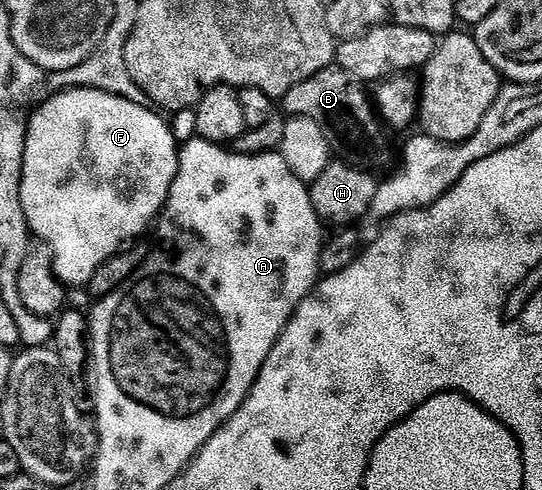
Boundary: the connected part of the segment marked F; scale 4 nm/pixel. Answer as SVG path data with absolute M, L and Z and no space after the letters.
M70 88L69 91L50 95L30 115L29 129L25 139L23 170L21 171L21 205L23 206L23 214L29 223L30 233L36 239L38 236L45 243L46 250L44 249L44 251L53 265L53 273L61 280L62 284L66 286L72 286L72 284L88 285L91 274L95 274L95 270L99 270L99 266L103 266L103 262L107 262L107 258L111 258L126 246L137 242L137 239L149 227L149 231L154 227L155 221L160 217L169 197L171 186L175 182L179 145L173 136L172 127L167 123L167 120L164 120L166 117L164 115L161 115L162 117L156 116L156 114L161 115L152 107L136 105L135 102L129 102L126 98L115 97L109 93L100 92L98 89Z

